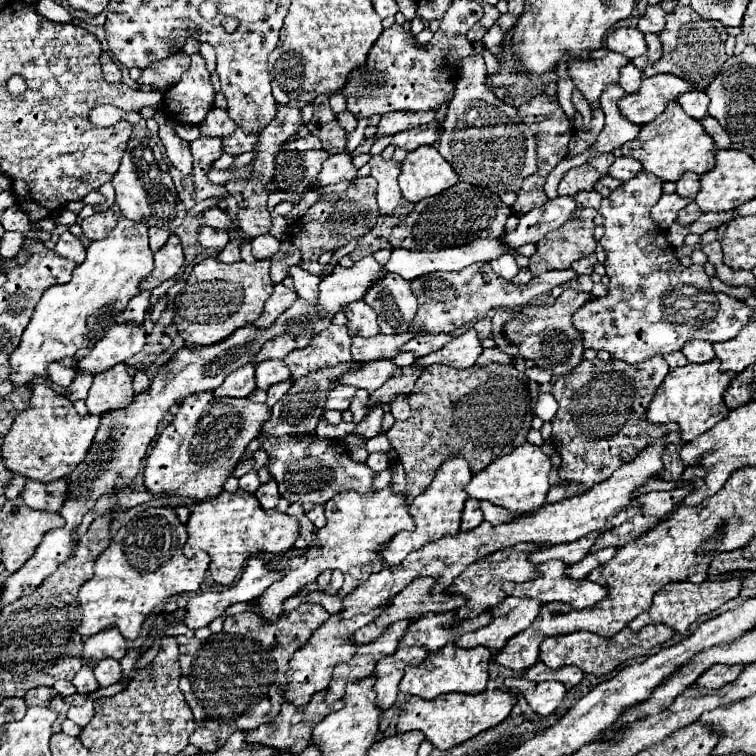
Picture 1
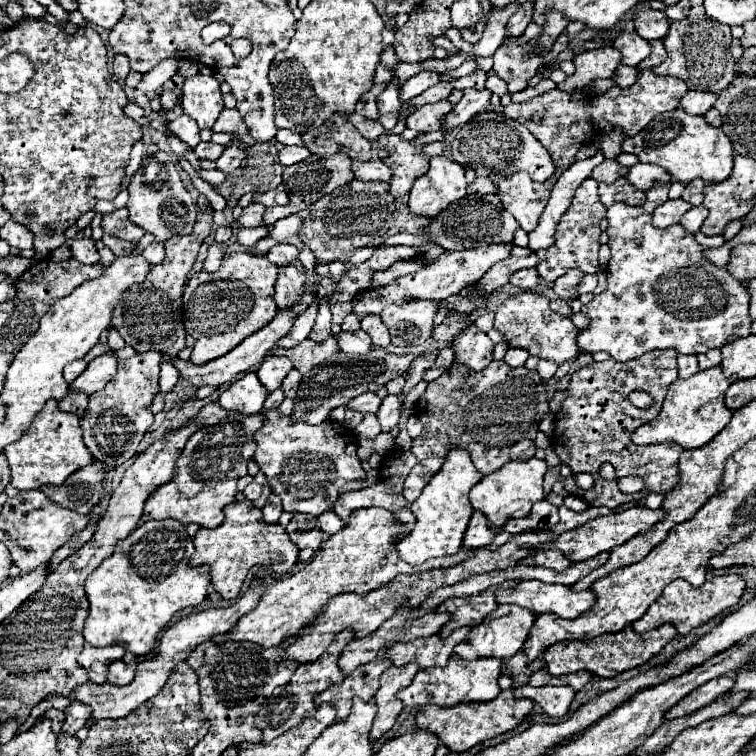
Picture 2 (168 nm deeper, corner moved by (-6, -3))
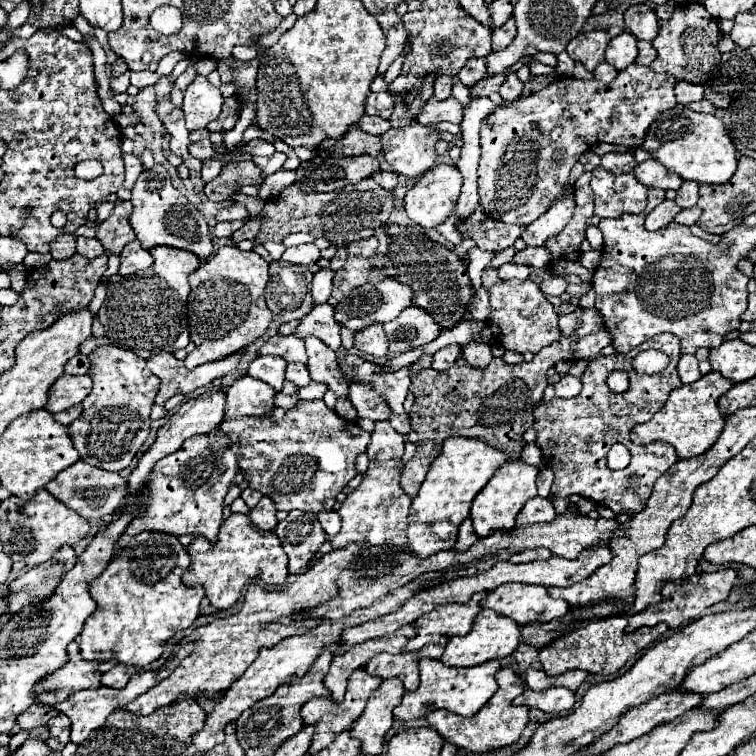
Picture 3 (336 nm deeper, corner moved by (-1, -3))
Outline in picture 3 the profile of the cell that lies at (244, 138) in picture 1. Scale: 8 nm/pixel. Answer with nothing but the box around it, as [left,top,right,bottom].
[201,160,223,184]

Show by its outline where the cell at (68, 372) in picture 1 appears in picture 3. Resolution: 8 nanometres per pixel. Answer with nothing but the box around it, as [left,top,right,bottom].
[65,354,89,374]

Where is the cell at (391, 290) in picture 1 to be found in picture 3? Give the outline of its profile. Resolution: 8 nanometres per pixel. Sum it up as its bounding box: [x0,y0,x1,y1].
[383,306,441,354]

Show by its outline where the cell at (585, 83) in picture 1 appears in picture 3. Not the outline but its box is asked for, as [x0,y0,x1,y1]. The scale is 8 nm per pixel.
[567,30,611,72]

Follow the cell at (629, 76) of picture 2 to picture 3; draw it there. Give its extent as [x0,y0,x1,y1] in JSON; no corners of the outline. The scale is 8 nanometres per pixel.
[593,62,617,84]

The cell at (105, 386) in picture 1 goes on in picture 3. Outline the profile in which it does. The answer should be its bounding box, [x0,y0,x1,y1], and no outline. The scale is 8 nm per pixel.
[69,344,159,472]

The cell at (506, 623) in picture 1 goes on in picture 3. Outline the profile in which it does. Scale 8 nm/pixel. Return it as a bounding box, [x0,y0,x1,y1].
[439,608,521,668]

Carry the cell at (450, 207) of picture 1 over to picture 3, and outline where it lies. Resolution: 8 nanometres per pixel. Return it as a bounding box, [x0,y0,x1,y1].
[459,206,521,254]

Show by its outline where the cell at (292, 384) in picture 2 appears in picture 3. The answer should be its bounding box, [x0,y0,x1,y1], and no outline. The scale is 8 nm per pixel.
[287,362,311,386]

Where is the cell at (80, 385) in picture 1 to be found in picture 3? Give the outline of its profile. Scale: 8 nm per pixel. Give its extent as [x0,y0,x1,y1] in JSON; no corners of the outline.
[53,404,81,424]

